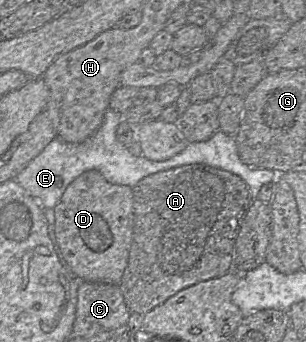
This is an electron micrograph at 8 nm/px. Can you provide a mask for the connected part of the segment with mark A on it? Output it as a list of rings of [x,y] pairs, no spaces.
[[[205,164],[151,174],[133,188],[133,242],[119,288],[131,313],[146,314],[178,292],[233,270],[234,245],[253,202],[242,178]]]

